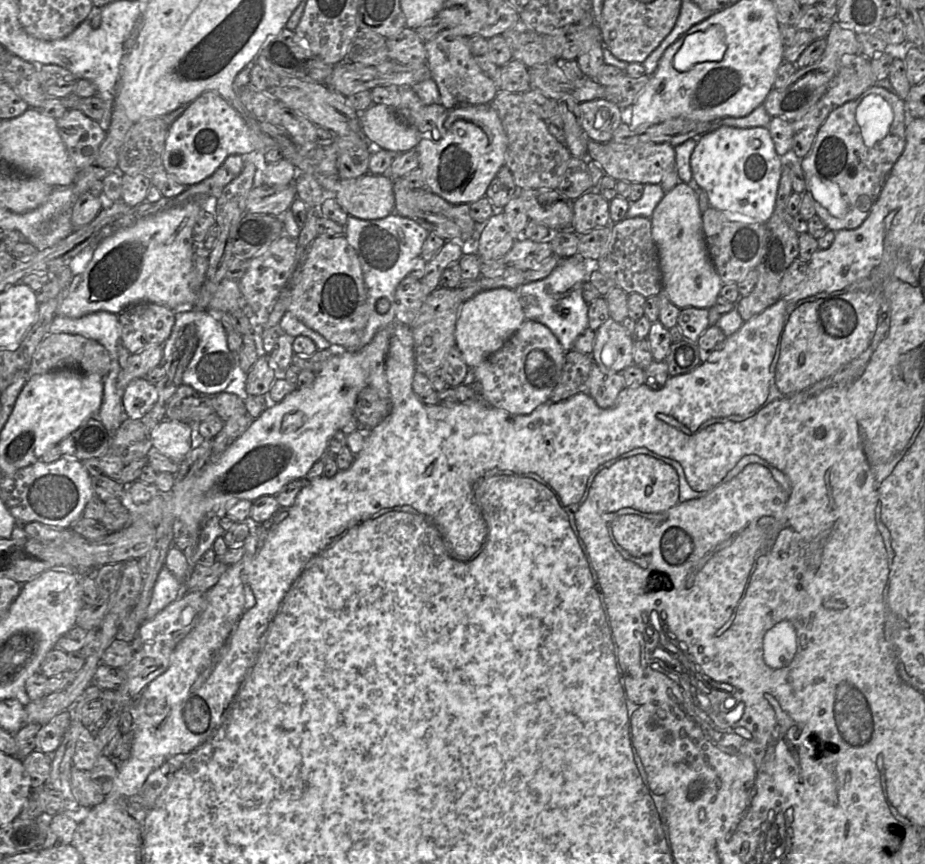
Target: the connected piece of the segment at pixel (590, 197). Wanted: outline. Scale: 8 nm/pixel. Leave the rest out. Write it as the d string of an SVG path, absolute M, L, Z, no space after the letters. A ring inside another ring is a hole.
M589 191L574 200L571 230L581 236L594 229L611 226L609 204L598 191Z

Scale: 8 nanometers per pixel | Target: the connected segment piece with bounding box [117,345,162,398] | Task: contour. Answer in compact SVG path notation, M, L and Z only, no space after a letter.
M162 345L149 346L131 354L127 364L118 375L118 391L122 398L127 385L136 378L143 378L148 371L157 367L162 360Z

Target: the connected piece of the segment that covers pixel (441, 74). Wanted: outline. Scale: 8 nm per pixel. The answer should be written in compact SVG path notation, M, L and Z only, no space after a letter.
M445 29L434 39L425 43L425 50L426 63L430 69L431 78L438 87L441 104L447 110L458 106L491 105L499 89L477 64L470 50L469 37L457 35Z

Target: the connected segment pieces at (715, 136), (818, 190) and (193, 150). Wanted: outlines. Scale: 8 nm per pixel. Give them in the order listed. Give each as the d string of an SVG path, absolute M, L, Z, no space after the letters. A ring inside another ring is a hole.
M720 126L697 138L690 156L692 182L706 192L710 207L720 210L730 220L745 223L765 224L773 214L784 164L783 158L776 153L767 127Z
M877 85L867 89L857 99L848 101L830 112L823 124L820 126L809 153L800 160L801 169L805 177L805 194L809 196L811 202L813 203L816 215L822 219L829 230L839 231L842 229L855 229L865 221L870 213L871 207L878 199L893 165L901 156L905 148L905 132L906 125L904 100L899 98L895 92L890 92Z
M205 92L169 126L163 152L163 166L165 171L180 183L191 186L211 176L233 154L252 157L255 152L265 152L276 142L266 134L255 134L245 123L233 106L216 92Z

